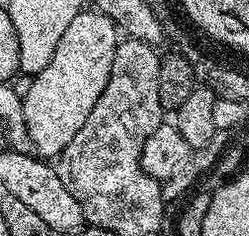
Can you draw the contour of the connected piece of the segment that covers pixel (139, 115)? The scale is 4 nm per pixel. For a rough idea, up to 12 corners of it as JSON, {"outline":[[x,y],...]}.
{"outline":[[117,41],[94,112],[55,159],[62,184],[144,186],[162,125],[157,47]]}

